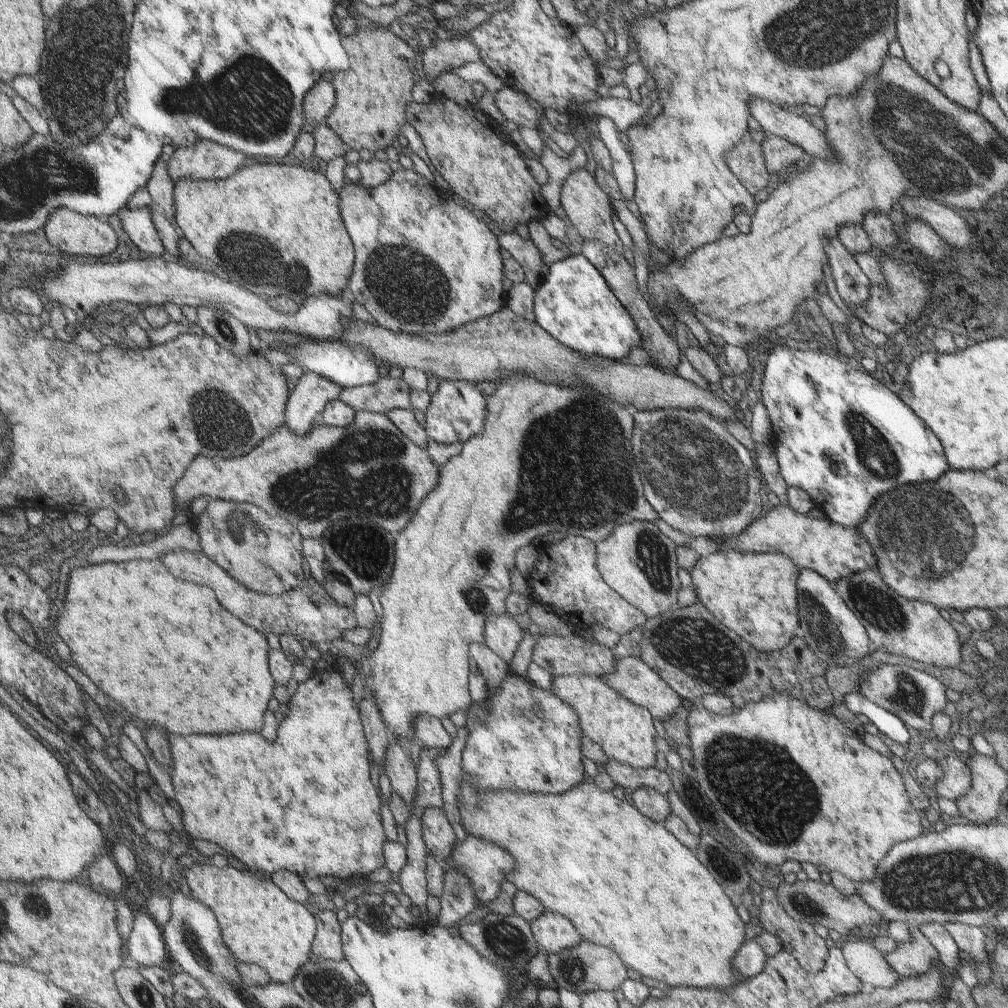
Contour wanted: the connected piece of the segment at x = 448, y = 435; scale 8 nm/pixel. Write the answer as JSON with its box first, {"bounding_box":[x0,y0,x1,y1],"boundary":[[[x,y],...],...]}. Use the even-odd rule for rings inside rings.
{"bounding_box":[424,381,486,444],"boundary":[[[441,381],[437,391],[430,396],[424,412],[426,436],[435,442],[450,444],[455,441],[465,442],[467,436],[481,435],[486,422],[486,400],[481,390],[472,381]]]}

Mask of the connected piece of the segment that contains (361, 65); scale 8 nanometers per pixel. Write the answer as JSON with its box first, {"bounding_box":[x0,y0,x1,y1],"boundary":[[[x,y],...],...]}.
{"bounding_box":[327,26,415,152],"boundary":[[[384,26],[379,27],[378,30],[359,27],[351,37],[343,36],[350,70],[332,77],[337,100],[327,124],[343,139],[348,150],[355,152],[363,148],[369,152],[384,152],[395,138],[402,140],[400,128],[408,119],[407,104],[411,104],[411,58],[415,58],[415,54],[404,40],[387,32]]]}

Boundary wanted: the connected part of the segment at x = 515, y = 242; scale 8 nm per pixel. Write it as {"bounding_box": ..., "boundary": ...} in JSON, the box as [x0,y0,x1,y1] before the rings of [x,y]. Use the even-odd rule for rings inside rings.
{"bounding_box":[495,232,544,290],"boundary":[[[516,232],[500,233],[495,238],[499,246],[509,252],[524,272],[524,281],[535,290],[542,282],[544,266],[539,251],[530,241],[523,242]]]}

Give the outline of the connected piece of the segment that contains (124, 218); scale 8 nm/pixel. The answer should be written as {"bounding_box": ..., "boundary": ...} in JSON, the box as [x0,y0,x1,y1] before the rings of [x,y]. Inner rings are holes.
{"bounding_box":[119,205,165,258],"boundary":[[[150,205],[123,209],[119,213],[122,228],[130,240],[153,258],[160,258],[165,252],[163,240],[155,228]]]}

